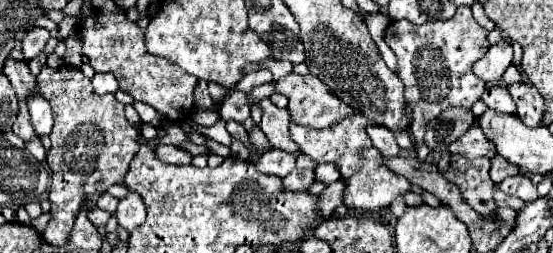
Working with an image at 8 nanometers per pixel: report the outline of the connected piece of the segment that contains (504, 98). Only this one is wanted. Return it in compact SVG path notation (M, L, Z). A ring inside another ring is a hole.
M488 85L486 91L482 93L480 101L484 101L494 111L500 111L500 113L516 113L514 111L514 99L510 97L510 93L508 93L506 87Z

